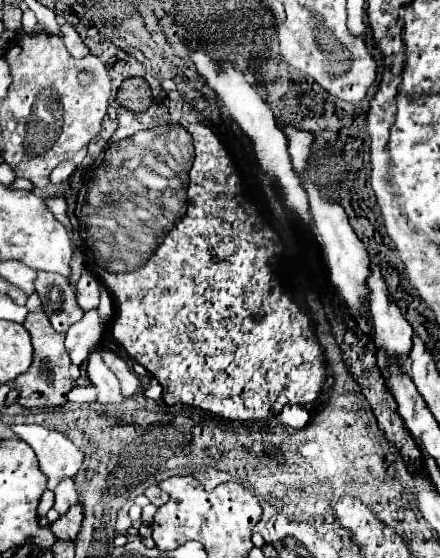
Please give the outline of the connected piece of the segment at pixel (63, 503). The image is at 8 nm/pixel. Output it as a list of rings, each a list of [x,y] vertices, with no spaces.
[[[71,477],[61,479],[53,493],[55,493],[55,505],[53,505],[53,509],[57,509],[61,515],[63,515],[71,505],[79,503],[77,491],[75,491],[75,485],[73,485],[73,479],[71,479]]]

